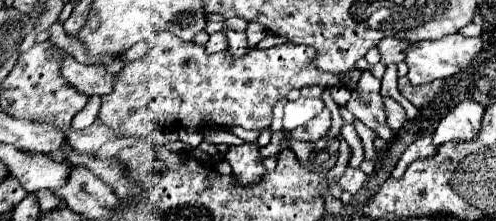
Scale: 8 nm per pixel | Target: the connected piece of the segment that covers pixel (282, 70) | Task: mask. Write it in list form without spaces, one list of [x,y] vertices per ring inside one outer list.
[[[161,33],[157,41],[151,45],[151,51],[129,65],[125,65],[117,77],[113,91],[101,97],[101,109],[97,113],[97,121],[111,127],[123,137],[147,137],[157,127],[171,127],[171,129],[185,129],[175,125],[201,125],[193,129],[207,129],[207,127],[243,127],[243,129],[267,129],[271,125],[271,109],[279,99],[283,99],[291,89],[301,89],[309,85],[321,87],[341,87],[343,75],[341,73],[327,73],[313,65],[315,49],[307,45],[277,45],[271,49],[257,49],[247,47],[243,57],[235,57],[229,51],[207,55],[205,47],[195,43],[183,43],[171,33]]]

